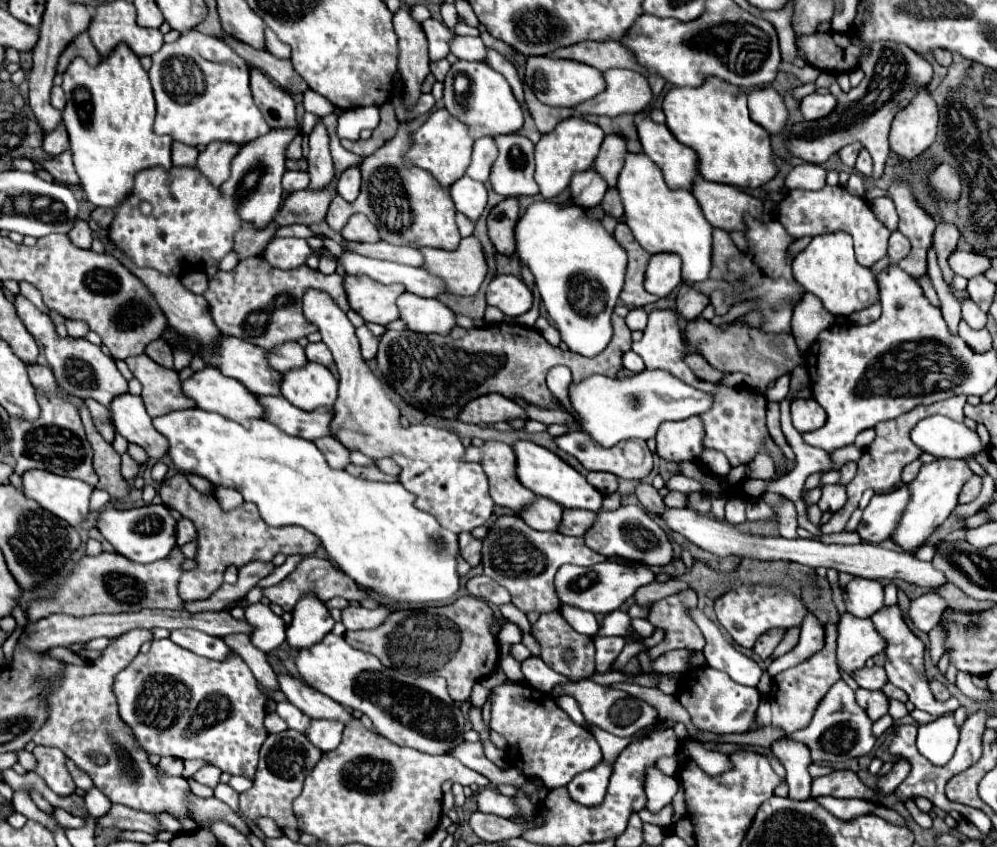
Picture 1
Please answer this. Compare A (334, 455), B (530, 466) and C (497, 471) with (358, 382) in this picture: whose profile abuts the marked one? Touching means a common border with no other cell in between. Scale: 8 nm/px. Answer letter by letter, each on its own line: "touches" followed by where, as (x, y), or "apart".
A: touches (340, 442)
B: apart
C: touches (485, 475)

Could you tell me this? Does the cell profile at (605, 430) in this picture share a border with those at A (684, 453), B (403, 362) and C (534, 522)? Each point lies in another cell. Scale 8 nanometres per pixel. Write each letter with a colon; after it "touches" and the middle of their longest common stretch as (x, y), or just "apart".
A: touches (675, 420)
B: touches (594, 375)
C: apart

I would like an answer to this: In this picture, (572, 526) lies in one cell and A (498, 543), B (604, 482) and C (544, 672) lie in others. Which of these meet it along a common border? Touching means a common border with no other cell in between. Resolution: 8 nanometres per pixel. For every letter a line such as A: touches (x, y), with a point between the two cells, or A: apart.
A: touches (569, 535)
B: apart
C: apart

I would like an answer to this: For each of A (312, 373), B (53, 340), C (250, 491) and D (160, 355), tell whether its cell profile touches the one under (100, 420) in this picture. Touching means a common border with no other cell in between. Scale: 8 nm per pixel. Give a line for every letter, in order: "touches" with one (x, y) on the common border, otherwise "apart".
A: apart
B: touches (96, 402)
C: apart
D: apart

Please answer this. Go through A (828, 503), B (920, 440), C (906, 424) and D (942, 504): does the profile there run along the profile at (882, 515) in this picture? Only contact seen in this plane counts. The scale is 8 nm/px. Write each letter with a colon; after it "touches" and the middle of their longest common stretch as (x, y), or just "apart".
A: apart
B: apart
C: touches (887, 491)
D: touches (903, 510)

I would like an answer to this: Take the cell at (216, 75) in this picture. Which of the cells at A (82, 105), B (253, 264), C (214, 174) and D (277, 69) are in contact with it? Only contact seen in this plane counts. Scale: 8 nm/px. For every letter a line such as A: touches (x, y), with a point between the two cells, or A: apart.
A: touches (155, 110)
B: apart
C: touches (224, 140)
D: touches (235, 52)

